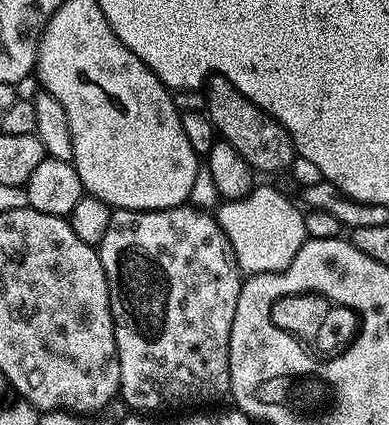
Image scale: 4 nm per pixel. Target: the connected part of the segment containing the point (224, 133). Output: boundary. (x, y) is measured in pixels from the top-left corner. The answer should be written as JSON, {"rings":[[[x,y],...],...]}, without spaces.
{"rings":[[[211,75],[206,81],[206,89],[208,93],[204,96],[203,107],[206,109],[206,115],[210,123],[214,125],[218,133],[219,139],[225,140],[230,146],[234,146],[234,150],[238,150],[238,154],[242,154],[242,158],[246,158],[246,162],[257,173],[260,172],[280,172],[291,169],[292,160],[296,157],[296,148],[292,144],[292,139],[288,131],[277,122],[273,116],[268,116],[258,106],[254,106],[254,102],[250,102],[250,98],[246,98],[233,86],[224,76]]]}

